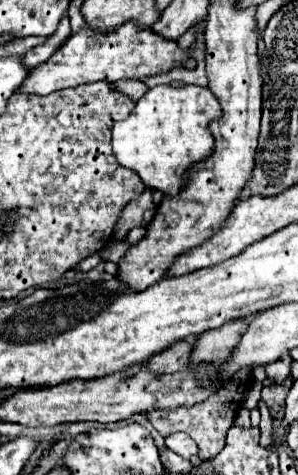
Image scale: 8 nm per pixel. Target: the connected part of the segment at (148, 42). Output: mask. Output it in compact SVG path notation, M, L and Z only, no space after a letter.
M125 22L111 34L97 34L87 26L69 38L47 62L29 70L25 84L17 92L47 96L57 90L75 88L91 82L117 82L121 78L143 80L147 76L169 72L173 66L181 66L189 58L187 50L181 50L177 42L165 40L151 30L137 30L135 22Z

